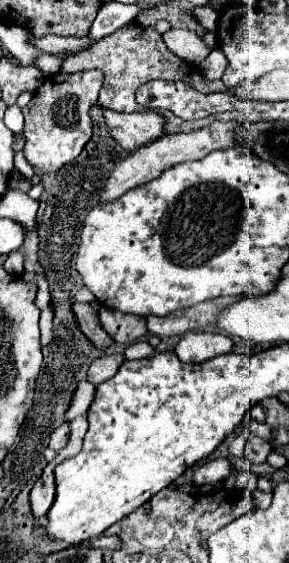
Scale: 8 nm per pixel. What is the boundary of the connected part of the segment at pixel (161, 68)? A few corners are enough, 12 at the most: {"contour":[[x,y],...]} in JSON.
{"contour":[[137,21],[65,59],[59,73],[99,69],[99,107],[143,111],[135,91],[153,79],[207,81]]}

